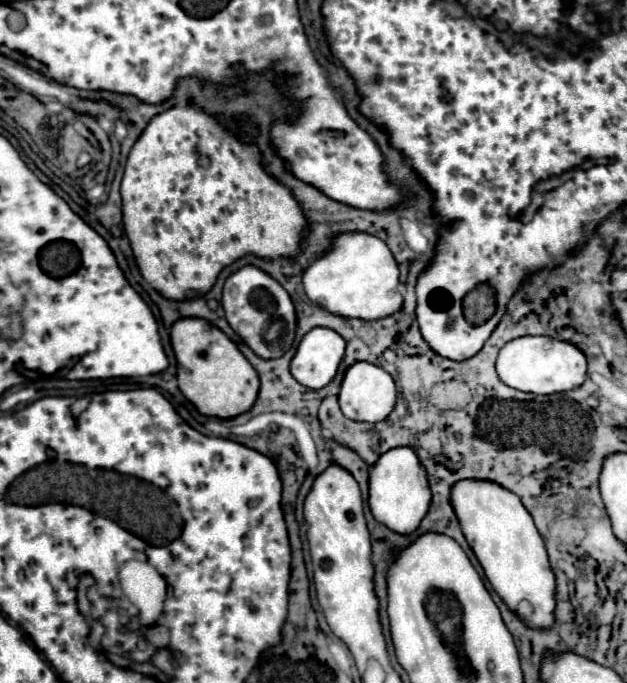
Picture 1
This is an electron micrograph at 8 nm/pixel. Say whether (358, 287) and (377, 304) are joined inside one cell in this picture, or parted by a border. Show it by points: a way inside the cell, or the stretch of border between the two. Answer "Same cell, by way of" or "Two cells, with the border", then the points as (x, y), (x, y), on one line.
Same cell, by way of (368, 296)

